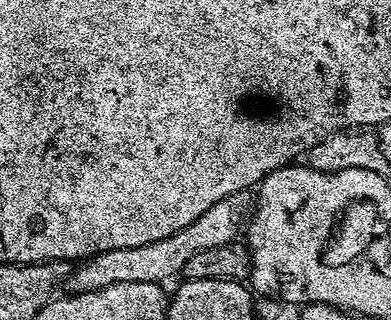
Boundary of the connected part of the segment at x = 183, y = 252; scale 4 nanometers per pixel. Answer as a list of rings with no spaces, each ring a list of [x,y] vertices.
[[[250,192],[234,193],[225,199],[213,203],[205,215],[193,219],[189,227],[181,227],[177,235],[169,235],[169,239],[157,239],[157,243],[144,243],[142,247],[121,247],[97,253],[76,264],[67,276],[65,289],[68,294],[88,293],[104,289],[117,283],[153,283],[163,285],[170,277],[179,277],[185,263],[198,255],[200,251],[209,251],[209,247],[230,245],[240,236],[245,222],[253,208],[253,197]]]

